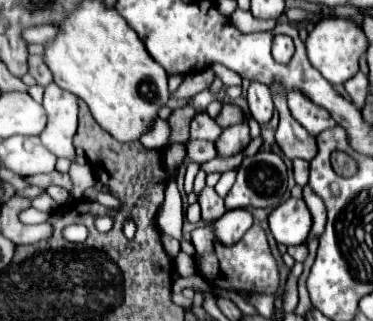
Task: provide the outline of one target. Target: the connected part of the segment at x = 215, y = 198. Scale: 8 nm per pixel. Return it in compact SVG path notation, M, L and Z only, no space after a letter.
M206 186L200 196L198 196L198 204L202 208L202 220L206 222L214 222L218 216L222 216L226 212L224 208L224 200L216 194L214 188Z

